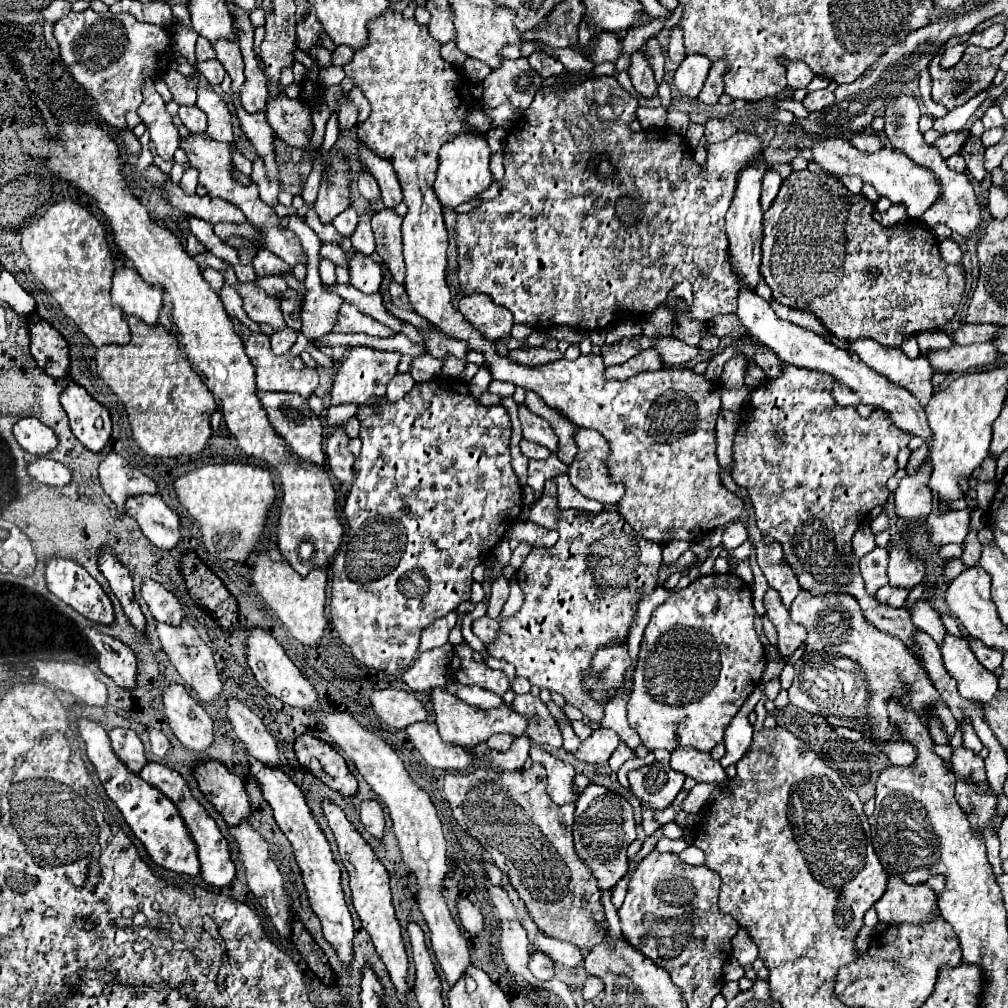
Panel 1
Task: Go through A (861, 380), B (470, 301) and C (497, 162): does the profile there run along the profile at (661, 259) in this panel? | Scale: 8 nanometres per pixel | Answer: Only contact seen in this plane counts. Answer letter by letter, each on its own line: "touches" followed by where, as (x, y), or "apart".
A: touches (737, 298)
B: touches (495, 303)
C: touches (503, 166)

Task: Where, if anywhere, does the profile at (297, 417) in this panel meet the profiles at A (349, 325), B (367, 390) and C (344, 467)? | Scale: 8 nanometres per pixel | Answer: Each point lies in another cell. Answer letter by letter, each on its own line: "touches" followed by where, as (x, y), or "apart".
A: apart
B: apart
C: touches (324, 450)

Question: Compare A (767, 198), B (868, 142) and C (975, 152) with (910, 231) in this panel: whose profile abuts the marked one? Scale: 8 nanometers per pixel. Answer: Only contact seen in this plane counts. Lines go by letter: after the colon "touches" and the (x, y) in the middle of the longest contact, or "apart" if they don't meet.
A: touches (775, 197)
B: apart
C: apart

